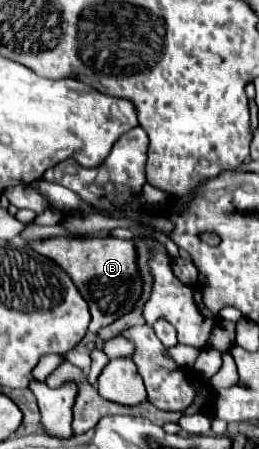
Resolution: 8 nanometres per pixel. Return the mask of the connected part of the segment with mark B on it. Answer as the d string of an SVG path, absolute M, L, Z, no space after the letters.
M50 238L42 242L30 242L30 248L38 250L42 256L60 264L70 278L74 280L76 288L82 292L84 300L90 306L92 322L90 332L98 334L100 328L110 326L124 314L132 312L134 304L142 296L142 276L138 270L138 252L134 240L118 240L118 238Z

